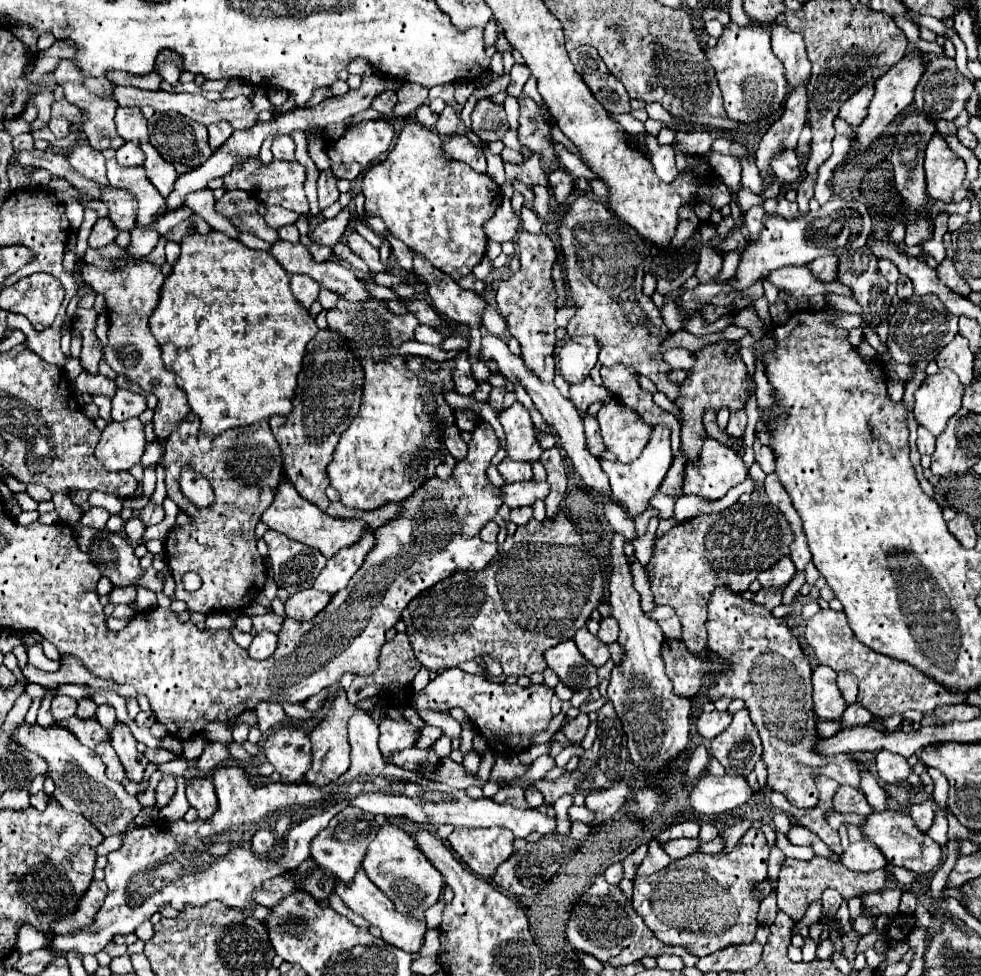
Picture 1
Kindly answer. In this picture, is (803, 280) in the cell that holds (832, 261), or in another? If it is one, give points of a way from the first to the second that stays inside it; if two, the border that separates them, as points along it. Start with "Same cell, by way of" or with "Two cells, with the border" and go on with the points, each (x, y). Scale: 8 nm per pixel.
Two cells, with the border (808, 265), (808, 268), (812, 271), (812, 274), (814, 276), (817, 276), (820, 280), (822, 280), (822, 282), (834, 282), (834, 280), (837, 279)

